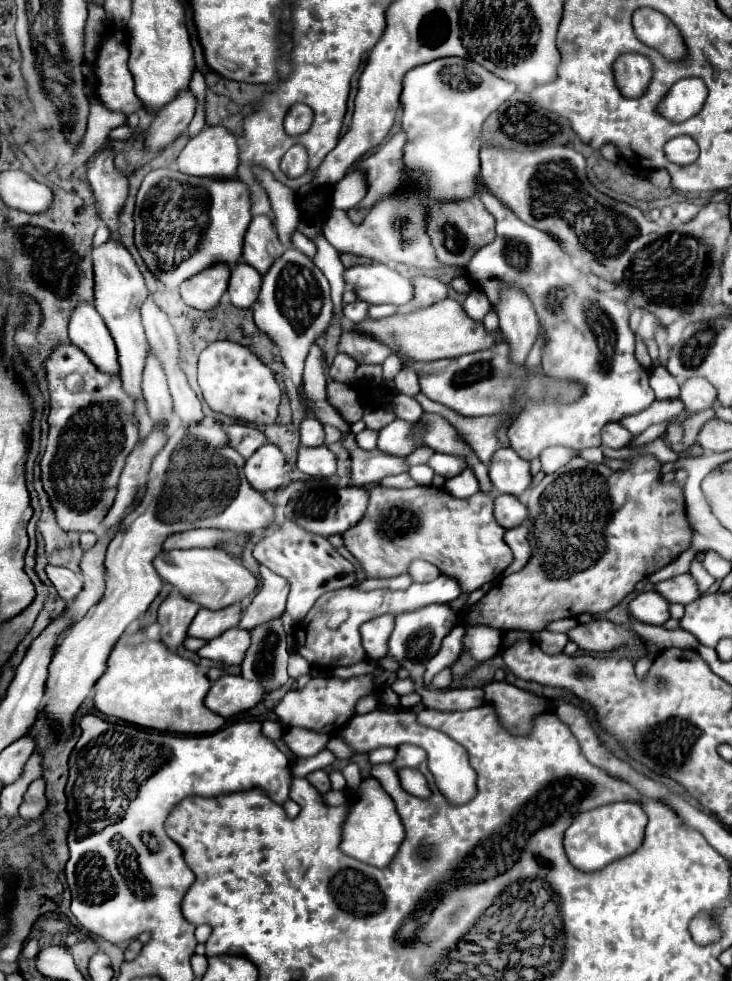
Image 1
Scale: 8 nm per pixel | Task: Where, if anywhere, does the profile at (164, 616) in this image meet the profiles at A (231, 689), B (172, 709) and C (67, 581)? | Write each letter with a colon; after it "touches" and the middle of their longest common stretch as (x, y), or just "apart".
A: apart
B: touches (165, 644)
C: apart

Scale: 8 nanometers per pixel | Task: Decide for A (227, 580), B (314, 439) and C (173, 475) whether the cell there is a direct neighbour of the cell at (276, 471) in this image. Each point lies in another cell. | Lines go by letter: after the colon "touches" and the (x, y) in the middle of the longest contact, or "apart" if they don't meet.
A: apart
B: apart
C: touches (249, 482)

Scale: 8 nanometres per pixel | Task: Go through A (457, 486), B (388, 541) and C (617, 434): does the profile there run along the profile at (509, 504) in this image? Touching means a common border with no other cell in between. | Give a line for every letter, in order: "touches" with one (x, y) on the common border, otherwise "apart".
A: apart
B: touches (493, 514)
C: apart

